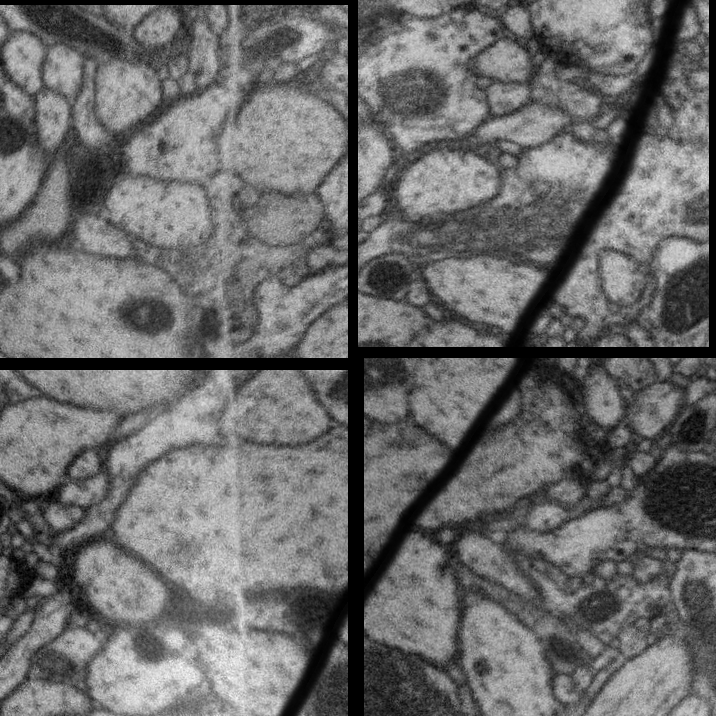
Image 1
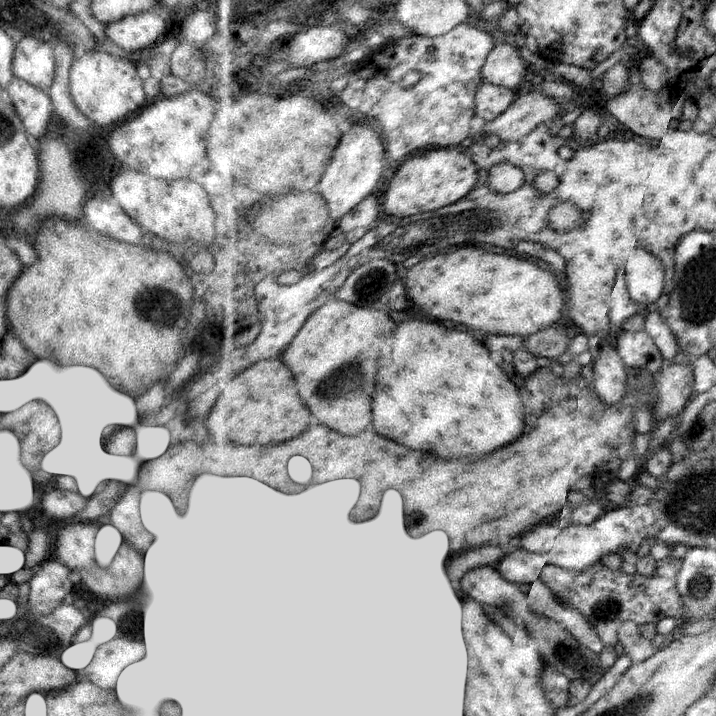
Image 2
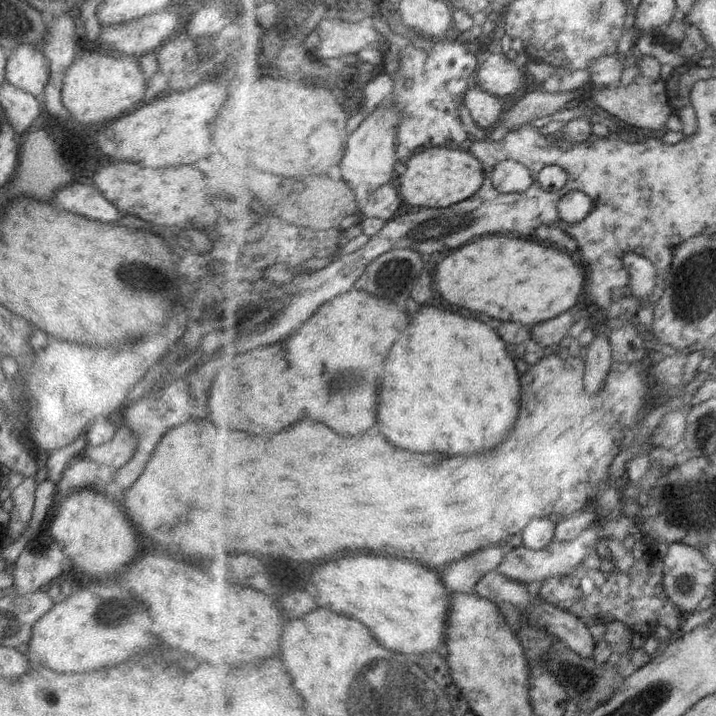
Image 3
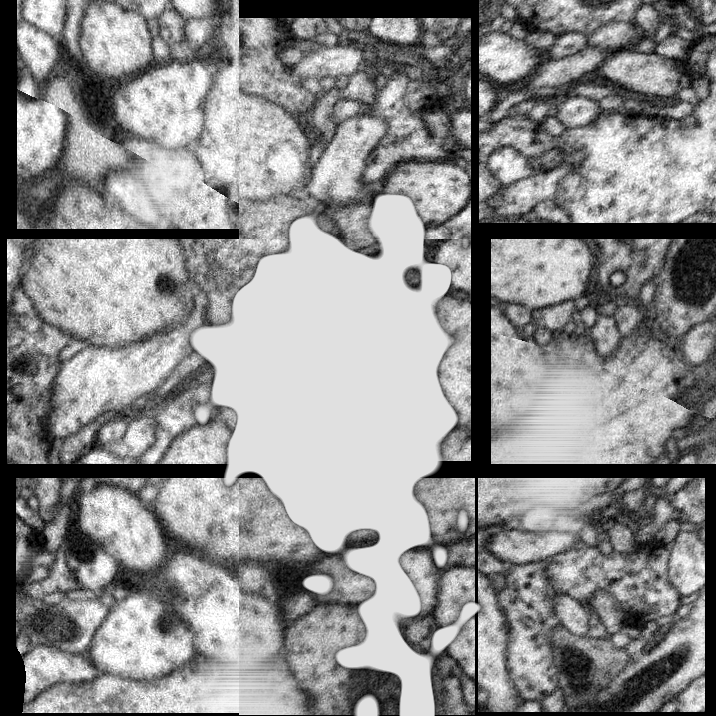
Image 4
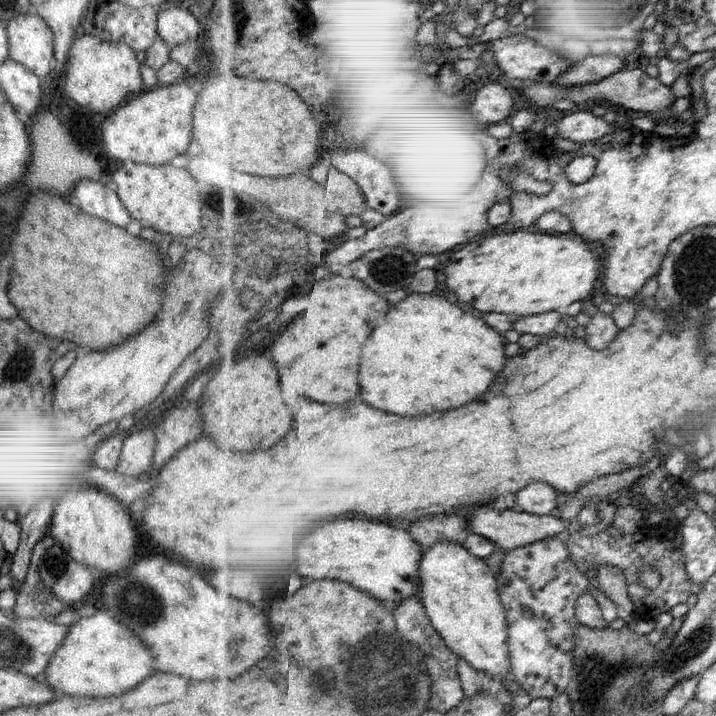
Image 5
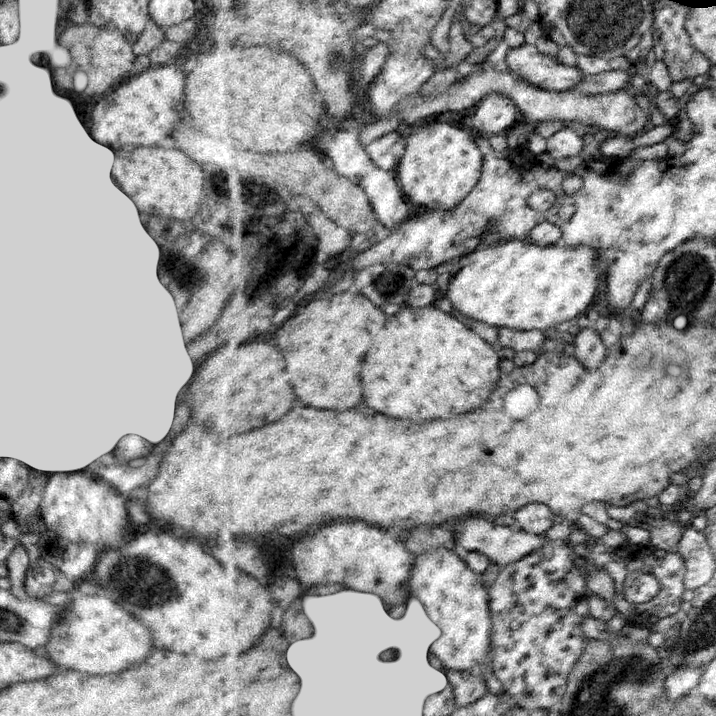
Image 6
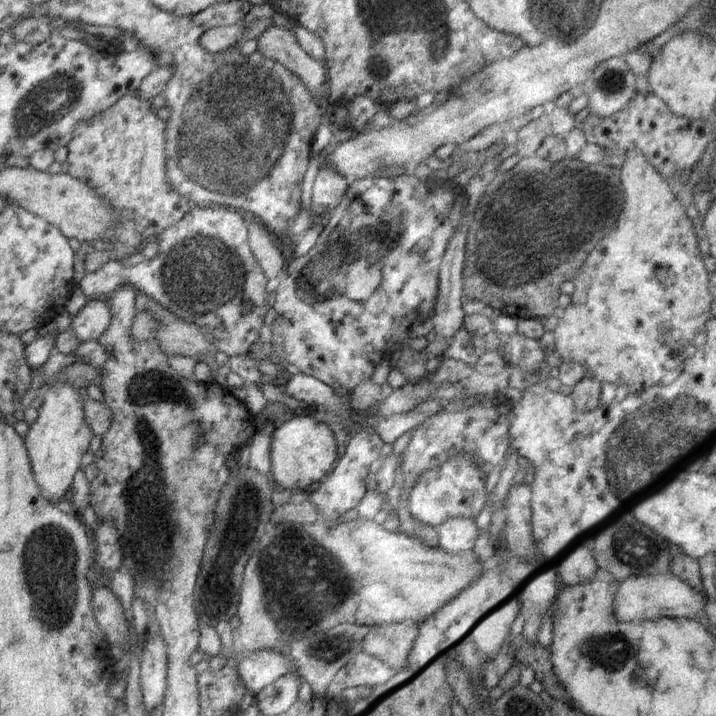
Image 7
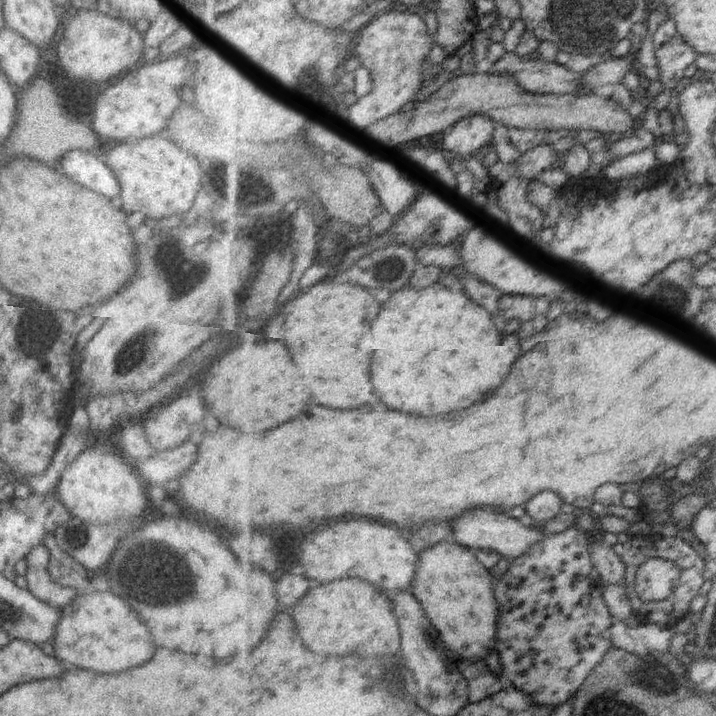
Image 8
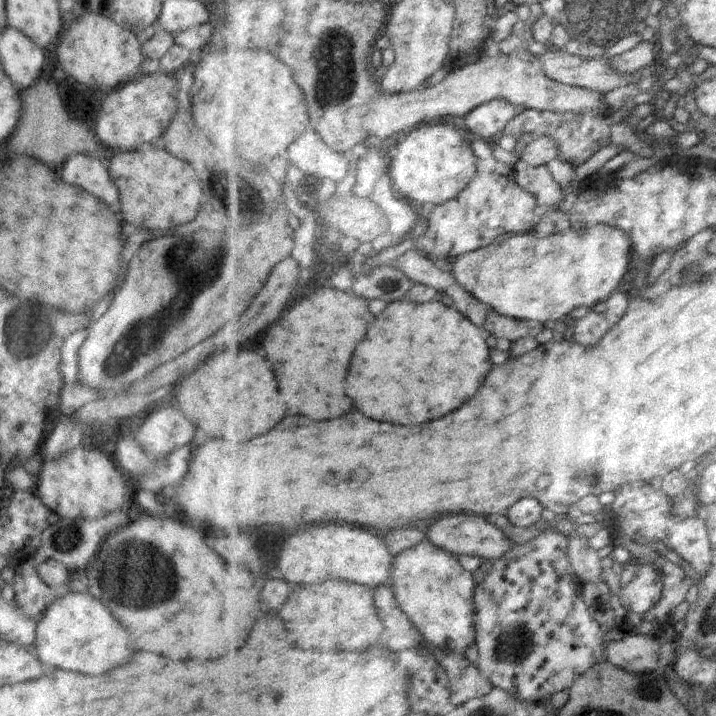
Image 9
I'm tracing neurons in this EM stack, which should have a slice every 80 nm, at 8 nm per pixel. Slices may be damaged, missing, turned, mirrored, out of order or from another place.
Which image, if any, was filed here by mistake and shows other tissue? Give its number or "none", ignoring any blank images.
7

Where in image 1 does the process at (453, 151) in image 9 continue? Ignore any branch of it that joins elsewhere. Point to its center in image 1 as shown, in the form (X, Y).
(447, 182)

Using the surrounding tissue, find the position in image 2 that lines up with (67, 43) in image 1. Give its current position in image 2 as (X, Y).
(40, 41)

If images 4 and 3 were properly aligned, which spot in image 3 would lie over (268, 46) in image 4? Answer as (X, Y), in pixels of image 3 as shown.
(306, 25)

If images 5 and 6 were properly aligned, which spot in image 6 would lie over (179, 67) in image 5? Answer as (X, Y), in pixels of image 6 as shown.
(174, 48)

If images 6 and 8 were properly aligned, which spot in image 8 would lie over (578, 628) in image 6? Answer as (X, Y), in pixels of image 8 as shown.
(594, 629)

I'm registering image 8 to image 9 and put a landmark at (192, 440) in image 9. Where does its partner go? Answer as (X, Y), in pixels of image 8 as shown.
(207, 431)

